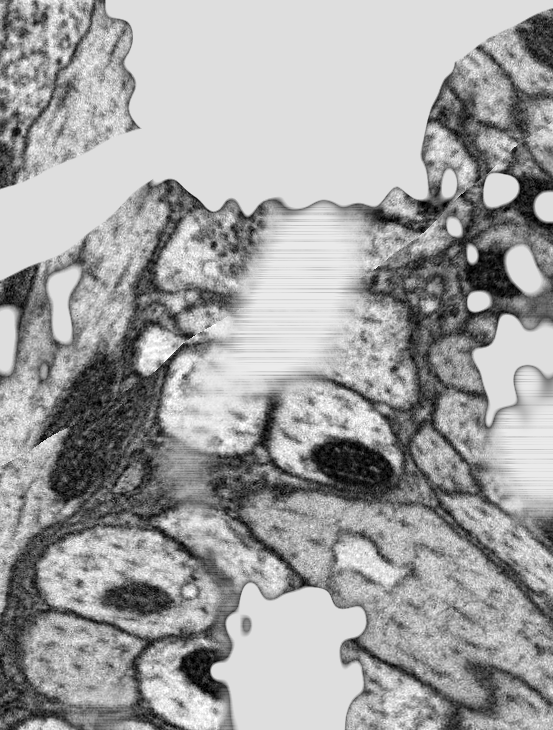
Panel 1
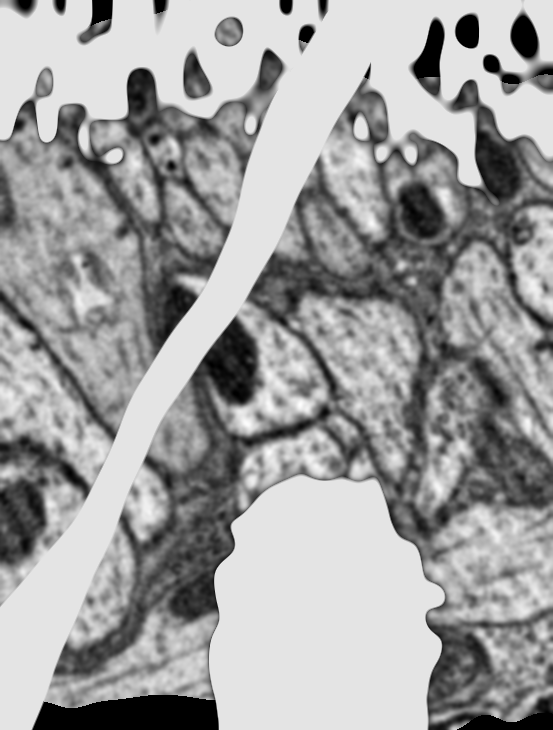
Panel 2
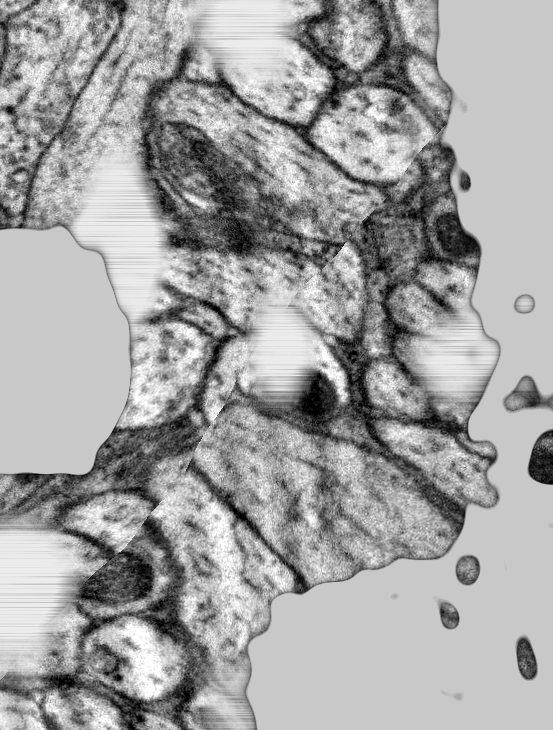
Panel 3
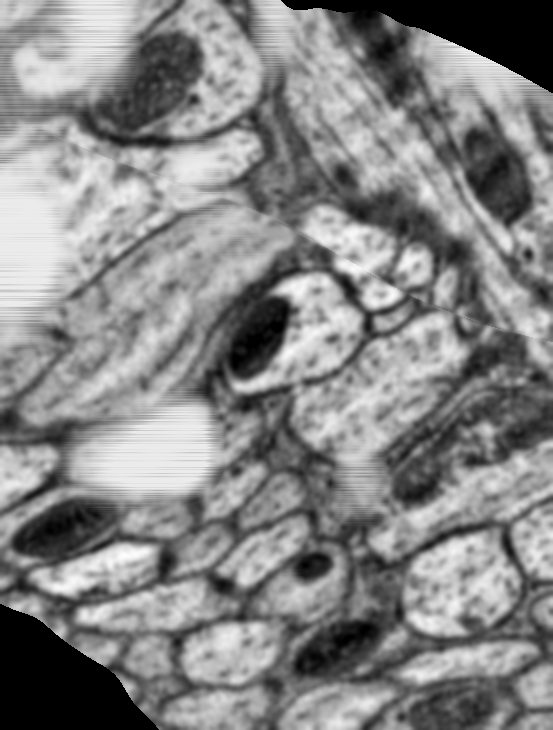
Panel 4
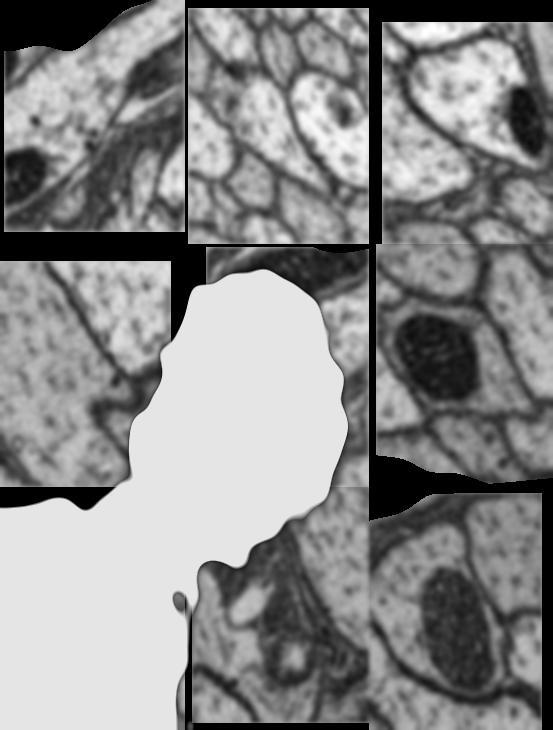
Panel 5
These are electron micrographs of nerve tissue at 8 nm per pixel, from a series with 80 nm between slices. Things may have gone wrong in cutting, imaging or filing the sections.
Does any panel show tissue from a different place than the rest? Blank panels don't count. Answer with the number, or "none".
none

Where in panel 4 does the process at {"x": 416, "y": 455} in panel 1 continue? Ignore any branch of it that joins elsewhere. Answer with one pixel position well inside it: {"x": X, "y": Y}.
{"x": 227, "y": 441}

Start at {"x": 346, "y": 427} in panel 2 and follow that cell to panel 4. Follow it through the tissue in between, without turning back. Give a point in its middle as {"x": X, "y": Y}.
{"x": 385, "y": 321}

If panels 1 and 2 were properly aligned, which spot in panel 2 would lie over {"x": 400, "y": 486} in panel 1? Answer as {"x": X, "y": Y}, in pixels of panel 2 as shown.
{"x": 155, "y": 262}

